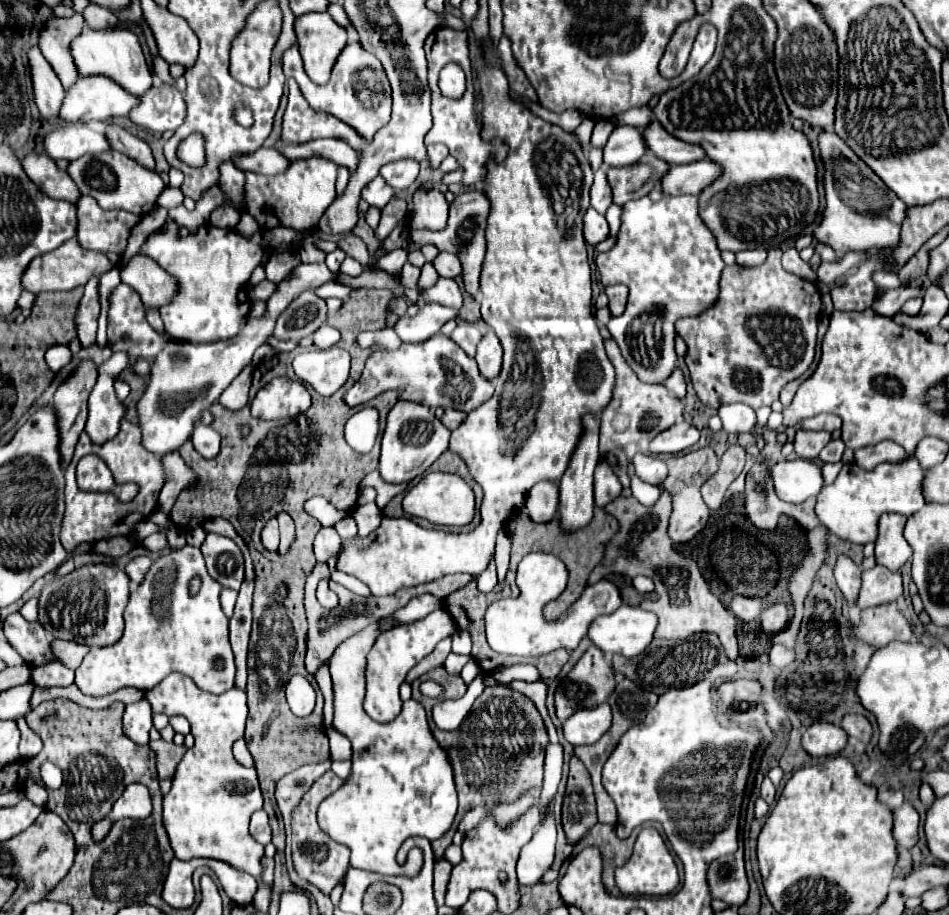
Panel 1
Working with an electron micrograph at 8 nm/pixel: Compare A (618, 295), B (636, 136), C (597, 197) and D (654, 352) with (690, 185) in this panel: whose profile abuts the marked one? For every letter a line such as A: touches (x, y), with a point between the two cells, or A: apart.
A: apart
B: apart
C: apart
D: touches (680, 194)

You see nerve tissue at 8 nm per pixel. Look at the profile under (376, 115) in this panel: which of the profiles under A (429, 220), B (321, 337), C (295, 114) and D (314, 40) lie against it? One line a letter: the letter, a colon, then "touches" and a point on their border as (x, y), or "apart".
A: apart
B: apart
C: touches (324, 112)
D: touches (305, 71)

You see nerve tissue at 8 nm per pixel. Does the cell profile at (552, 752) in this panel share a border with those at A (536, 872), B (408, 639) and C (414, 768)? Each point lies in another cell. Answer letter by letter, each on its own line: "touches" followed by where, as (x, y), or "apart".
A: touches (546, 806)
B: apart
C: apart

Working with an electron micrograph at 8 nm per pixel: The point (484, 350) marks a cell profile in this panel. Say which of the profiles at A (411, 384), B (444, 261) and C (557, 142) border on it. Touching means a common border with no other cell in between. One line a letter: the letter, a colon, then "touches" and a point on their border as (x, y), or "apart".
A: touches (481, 371)
B: apart
C: touches (502, 351)

